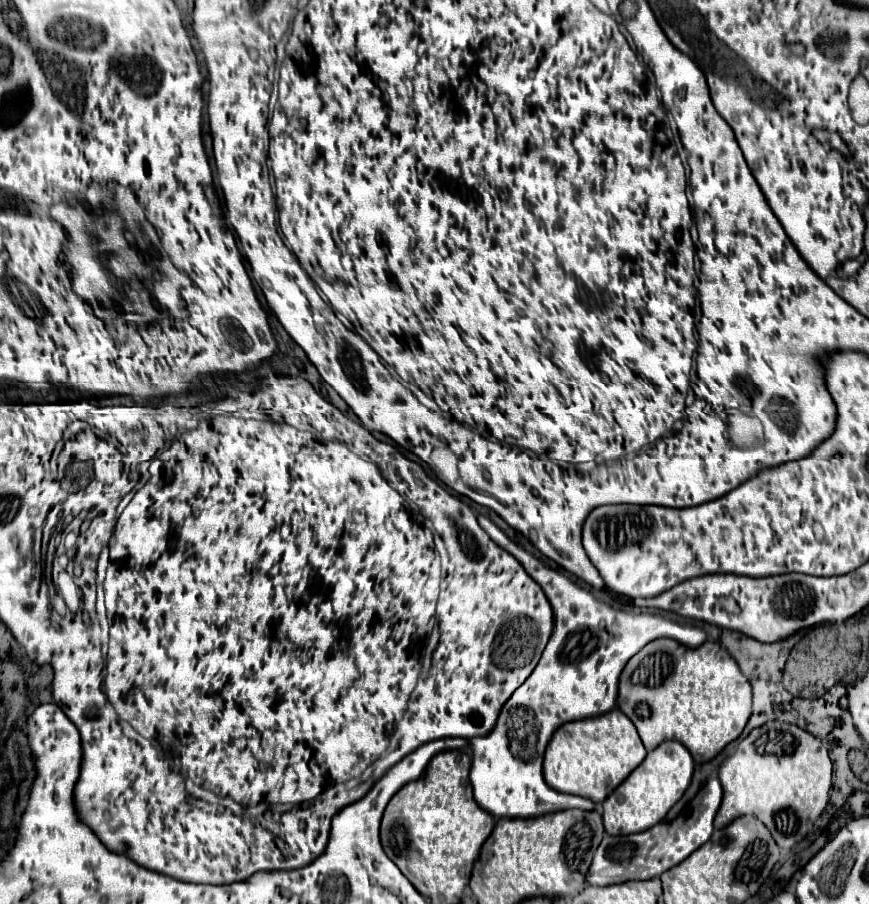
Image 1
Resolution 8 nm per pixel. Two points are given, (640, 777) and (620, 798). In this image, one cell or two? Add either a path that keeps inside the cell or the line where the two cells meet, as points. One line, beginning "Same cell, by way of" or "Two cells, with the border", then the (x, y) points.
Same cell, by way of (634, 790)

